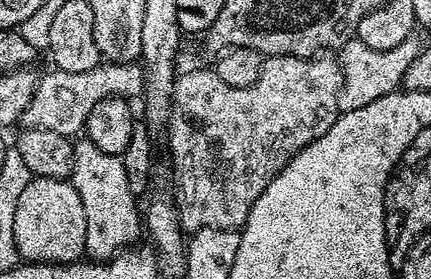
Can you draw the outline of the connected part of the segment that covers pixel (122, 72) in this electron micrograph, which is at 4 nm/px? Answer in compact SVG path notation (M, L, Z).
M100 62L93 70L81 70L81 74L69 74L60 68L50 71L38 77L33 98L21 117L23 128L44 128L75 138L86 129L91 111L102 100L112 97L139 98L143 94L143 65L139 62Z

